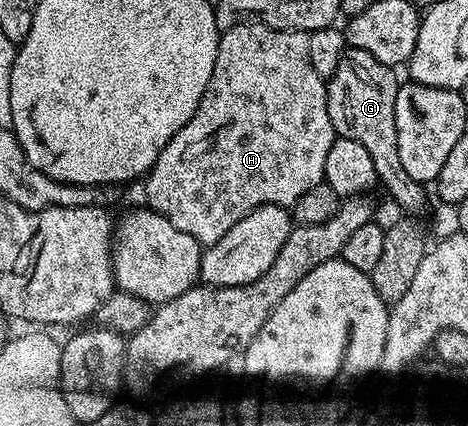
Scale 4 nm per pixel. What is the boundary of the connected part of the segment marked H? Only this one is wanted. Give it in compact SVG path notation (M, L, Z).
M243 22L234 28L223 31L218 44L218 56L214 60L214 72L210 72L210 84L206 84L206 92L187 124L175 134L162 148L158 160L153 164L143 183L144 190L148 193L147 205L157 210L174 228L186 232L186 236L194 236L194 240L200 242L201 247L212 246L238 220L242 220L251 210L260 206L283 206L290 208L302 196L302 192L310 192L318 183L324 181L324 169L326 168L326 155L330 153L330 144L338 137L335 128L330 124L330 112L328 111L328 88L325 79L314 72L314 64L310 64L310 44L308 34L303 30L275 30L265 26L263 22Z

